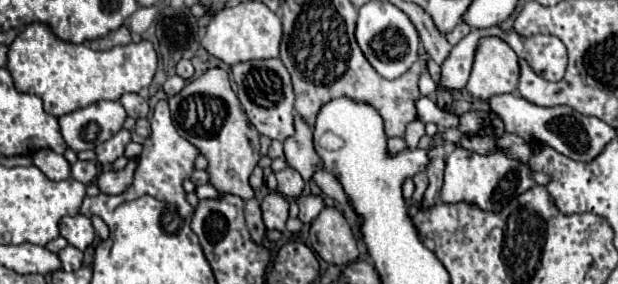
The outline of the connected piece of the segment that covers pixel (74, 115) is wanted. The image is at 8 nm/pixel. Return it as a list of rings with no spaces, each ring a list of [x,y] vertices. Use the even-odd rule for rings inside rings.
[[[98,101],[58,117],[58,125],[66,145],[78,153],[108,141],[122,129],[124,119],[126,111],[118,101]]]

